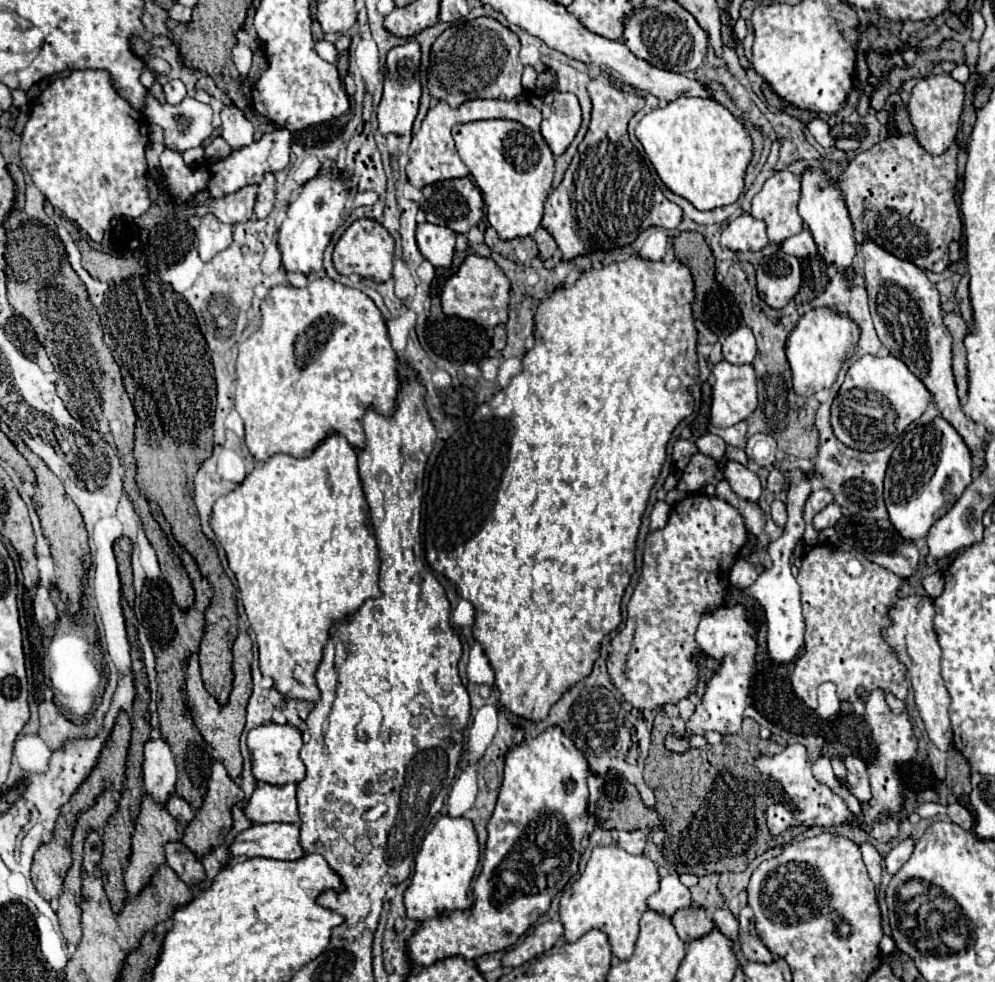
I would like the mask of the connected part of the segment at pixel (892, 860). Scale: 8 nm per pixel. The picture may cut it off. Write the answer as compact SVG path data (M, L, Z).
M906 837L906 839L902 839L902 841L888 853L888 857L886 857L886 869L888 869L892 875L910 859L910 855L914 853L914 845L916 845L916 839L914 839L914 837Z

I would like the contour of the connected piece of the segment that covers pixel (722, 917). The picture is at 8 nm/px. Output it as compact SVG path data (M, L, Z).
M720 907L716 909L714 913L714 923L720 927L720 931L730 937L734 943L738 943L738 921L736 917L726 909L726 907Z

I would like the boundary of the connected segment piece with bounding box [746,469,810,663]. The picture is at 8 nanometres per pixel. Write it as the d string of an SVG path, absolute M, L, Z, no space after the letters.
M794 469L792 479L790 479L790 489L788 489L788 523L784 527L784 535L776 541L768 543L768 553L772 559L772 567L764 571L752 587L746 589L746 593L764 607L766 611L766 621L768 621L768 651L774 663L788 663L796 657L798 649L802 647L802 637L804 637L804 617L802 617L802 603L800 603L800 587L794 581L790 573L790 555L794 551L794 545L800 541L804 533L804 519L802 519L802 507L804 501L810 495L810 483L804 477L804 471Z

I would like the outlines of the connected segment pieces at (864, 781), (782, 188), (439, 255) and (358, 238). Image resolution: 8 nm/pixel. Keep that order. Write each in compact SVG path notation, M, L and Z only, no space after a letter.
M844 757L842 759L844 765L848 767L848 785L850 785L850 791L852 795L862 801L862 803L868 803L872 799L872 793L870 793L870 783L868 783L868 773L866 773L866 763L860 761L858 757Z
M790 171L774 173L752 199L750 215L764 219L768 225L770 243L782 245L790 235L802 231L804 221L798 215L800 179Z
M420 223L416 229L416 243L422 255L434 267L450 267L454 257L456 233L434 223Z
M358 219L354 221L346 233L340 237L334 249L334 267L340 275L360 275L370 277L374 281L386 281L392 277L392 253L394 253L394 239L390 233L372 219Z

